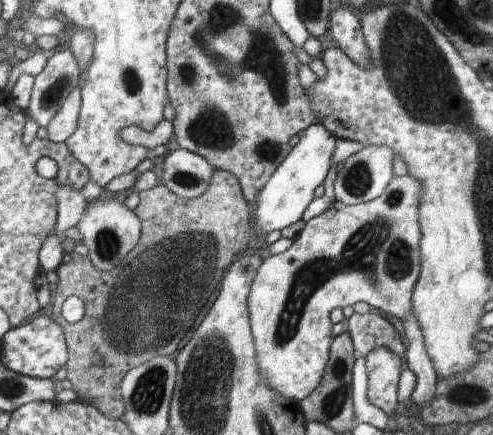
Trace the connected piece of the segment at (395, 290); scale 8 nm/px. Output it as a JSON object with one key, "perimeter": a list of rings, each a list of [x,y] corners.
{"perimeter":[[[408,174],[394,175],[379,198],[358,205],[336,202],[320,216],[306,222],[289,250],[261,262],[251,285],[247,308],[257,370],[271,390],[286,399],[302,402],[320,385],[333,340],[329,315],[335,309],[364,301],[372,308],[383,310],[393,321],[403,321],[411,312],[411,297],[421,268],[420,196],[419,181]]]}

